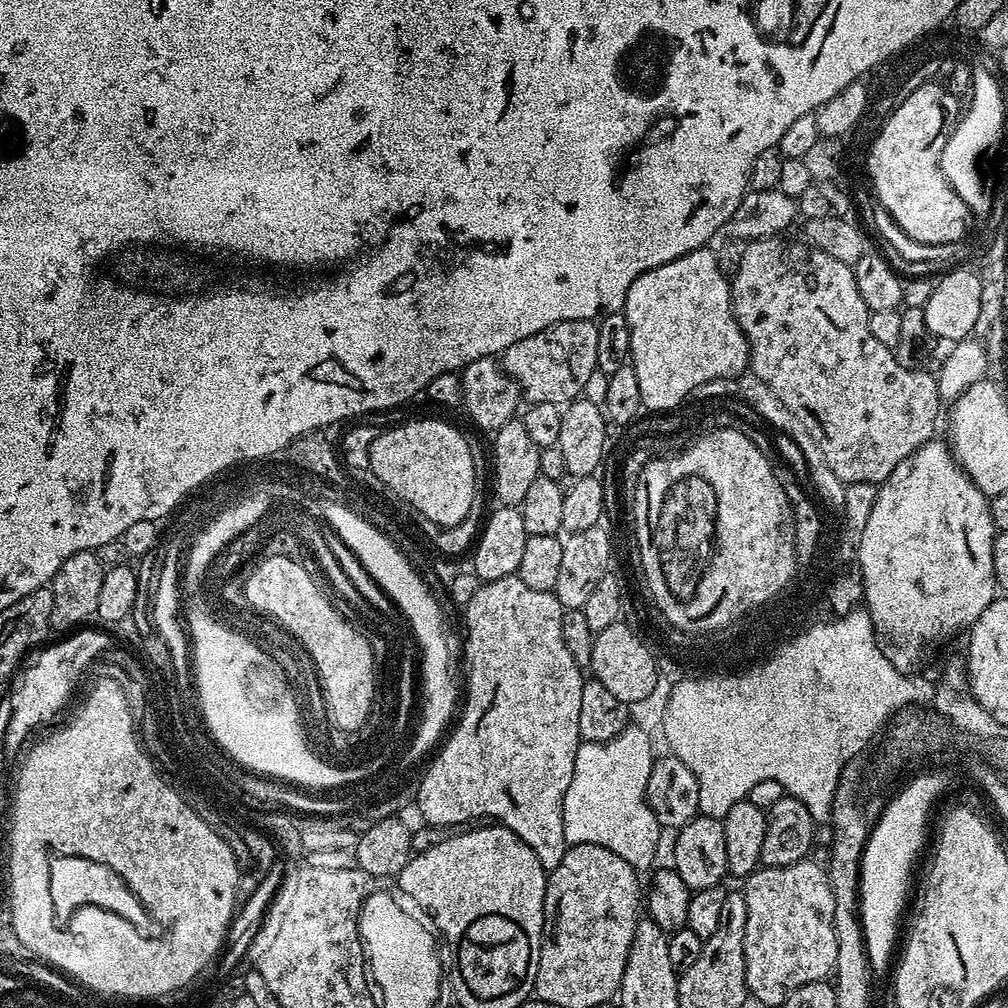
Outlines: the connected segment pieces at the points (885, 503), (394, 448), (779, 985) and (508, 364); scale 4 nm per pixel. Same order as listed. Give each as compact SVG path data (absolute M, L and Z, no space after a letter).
M940 438L927 440L922 447L914 450L914 454L902 458L902 462L898 462L898 466L894 466L892 473L884 479L883 484L879 485L878 502L874 502L874 510L870 510L870 518L866 518L865 530L862 532L864 533L866 588L870 590L872 600L872 609L868 612L870 619L875 623L882 654L886 654L888 661L899 672L915 673L919 669L916 667L919 666L928 644L942 639L943 636L952 636L955 632L963 633L971 629L974 621L982 614L982 610L986 610L986 606L990 606L993 600L997 599L998 585L994 574L994 542L997 531L996 524L992 520L992 505L989 497L985 496L982 490L978 490L976 483L960 467L960 461L956 459L951 447L945 441L943 444Z
M412 420L409 424L400 424L397 428L392 428L389 432L386 430L381 431L379 436L374 438L368 445L369 452L369 464L368 468L370 472L373 472L375 479L386 486L391 486L394 490L394 494L399 496L408 496L408 501L412 504L416 504L416 514L419 514L423 518L431 518L431 520L440 520L442 522L451 522L451 520L466 519L473 515L472 503L476 500L476 475L478 475L478 469L474 464L474 458L471 457L470 448L467 446L468 436L465 433L460 433L458 429L452 424L447 424L444 420Z
M805 858L781 868L761 866L743 881L742 891L746 898L746 982L751 999L760 1004L783 1005L784 999L798 990L798 986L828 980L835 973L838 938L834 934L834 894L830 890L827 871L810 861Z
M563 320L554 326L546 326L546 330L538 330L538 334L530 334L530 338L522 338L514 342L514 346L507 348L499 357L500 365L503 366L507 376L514 378L523 399L528 404L554 402L567 406L583 393L580 391L591 382L592 372L597 371L599 329L599 323L596 320Z

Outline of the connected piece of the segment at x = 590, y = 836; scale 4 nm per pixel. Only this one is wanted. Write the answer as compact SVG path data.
M623 730L617 732L611 740L581 743L574 758L574 774L570 778L562 806L562 826L569 845L606 846L606 850L614 850L618 858L626 858L626 862L630 862L630 866L637 870L651 869L657 863L656 851L660 848L662 829L658 818L650 810L646 794L653 759L654 752L632 752L632 740L624 740Z

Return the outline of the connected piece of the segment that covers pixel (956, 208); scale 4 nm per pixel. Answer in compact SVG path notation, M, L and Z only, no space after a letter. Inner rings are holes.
M923 88L896 111L896 116L882 130L880 144L874 148L872 165L866 168L872 176L879 207L885 208L918 242L946 240L949 244L963 241L968 228L968 207L950 186L946 174L936 164L938 146L944 145L946 129L951 127L954 105L941 89Z

